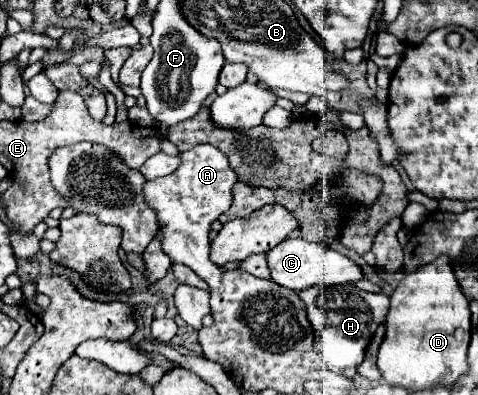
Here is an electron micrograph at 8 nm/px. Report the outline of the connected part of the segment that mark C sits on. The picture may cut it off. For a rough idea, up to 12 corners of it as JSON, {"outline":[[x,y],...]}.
{"outline":[[283,240],[267,252],[271,280],[301,292],[363,278],[325,244]]}

